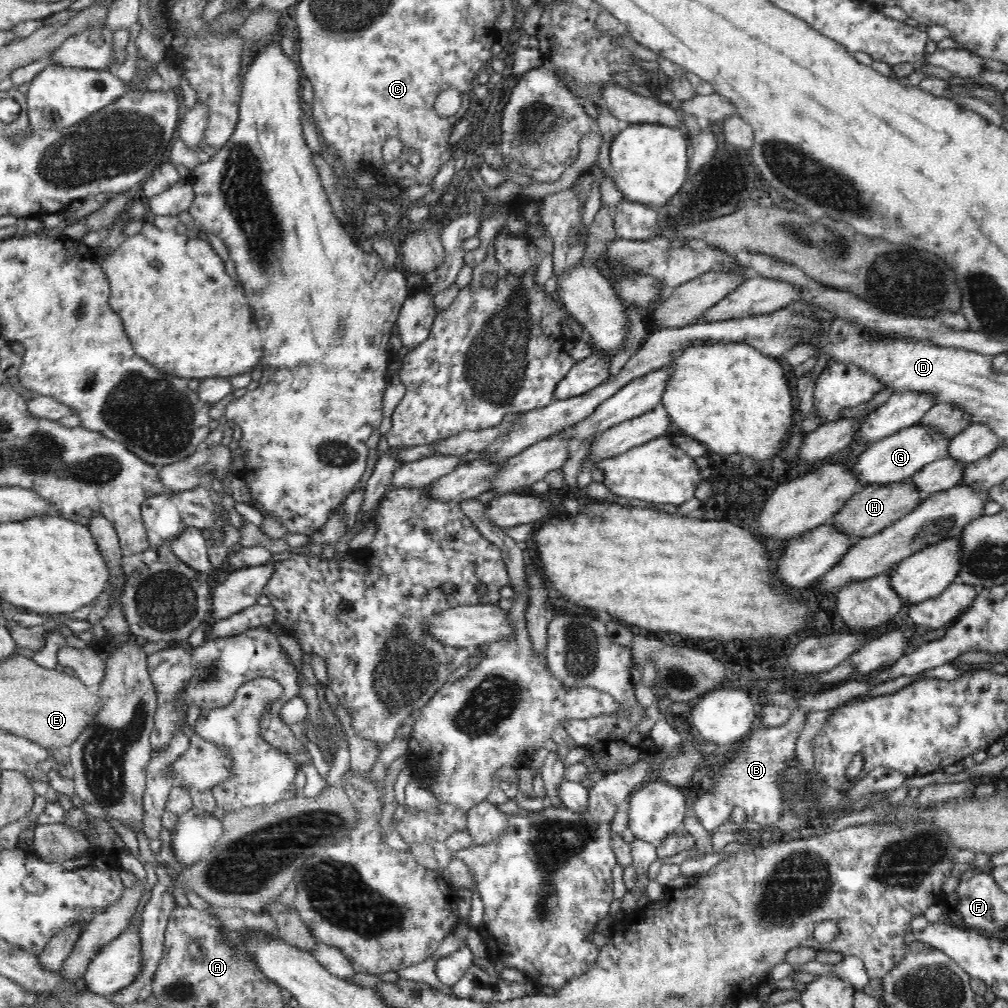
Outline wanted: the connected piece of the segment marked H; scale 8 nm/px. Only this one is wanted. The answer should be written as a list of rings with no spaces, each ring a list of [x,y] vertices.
[[[910,479],[890,485],[875,483],[864,486],[858,494],[854,494],[854,498],[844,508],[840,509],[828,524],[835,524],[836,529],[854,540],[862,540],[876,536],[882,530],[886,530],[888,526],[892,526],[894,522],[906,518],[905,516],[917,509],[924,500],[926,499],[920,498],[920,489]]]

